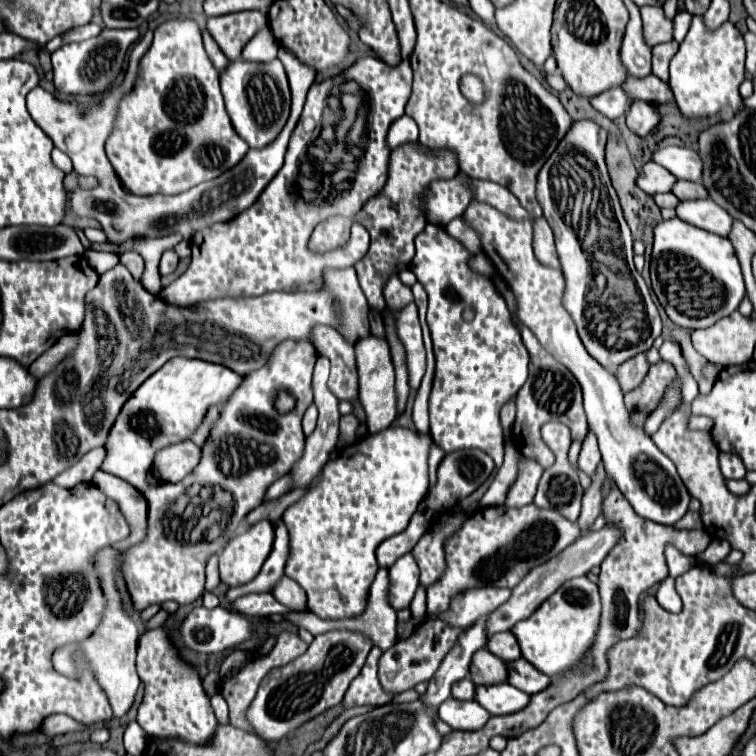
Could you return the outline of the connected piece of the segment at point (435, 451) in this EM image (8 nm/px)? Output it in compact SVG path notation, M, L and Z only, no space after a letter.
M432 444L430 460L428 460L428 464L430 464L430 480L434 480L434 478L436 478L436 470L438 470L438 464L442 462L442 458L444 458L444 452L442 452L436 444Z

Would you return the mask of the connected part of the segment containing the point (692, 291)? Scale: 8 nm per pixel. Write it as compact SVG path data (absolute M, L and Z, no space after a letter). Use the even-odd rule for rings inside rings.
M680 218L664 220L654 228L652 288L668 318L686 330L708 328L720 318L738 310L746 296L742 268L728 238L710 234ZM664 294L664 298L662 298Z

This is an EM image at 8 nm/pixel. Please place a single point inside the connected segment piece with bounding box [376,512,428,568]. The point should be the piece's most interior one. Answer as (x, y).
(390, 550)

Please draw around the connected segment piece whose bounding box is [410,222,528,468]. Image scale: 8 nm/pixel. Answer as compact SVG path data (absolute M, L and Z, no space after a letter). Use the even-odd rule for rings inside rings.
M428 222L416 236L416 256L410 270L428 294L426 320L436 354L436 376L430 394L430 436L446 452L462 448L478 448L492 456L496 468L504 458L504 436L500 426L500 408L510 402L528 376L528 350L522 344L520 332L512 322L504 298L498 294L494 282L470 268L472 254L462 242L452 238L444 226Z

